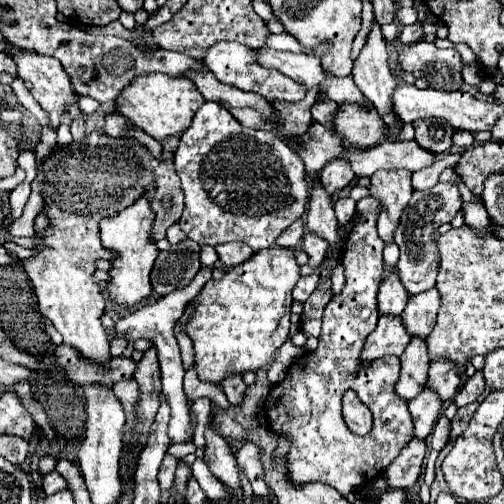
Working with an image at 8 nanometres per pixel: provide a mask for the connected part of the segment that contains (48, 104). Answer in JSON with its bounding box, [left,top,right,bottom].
[10,52,78,128]

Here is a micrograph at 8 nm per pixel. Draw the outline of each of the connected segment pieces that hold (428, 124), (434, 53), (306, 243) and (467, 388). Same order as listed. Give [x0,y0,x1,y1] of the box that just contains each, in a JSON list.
[[414,120,452,154],[398,42,464,92],[302,234,328,270],[454,372,484,406]]

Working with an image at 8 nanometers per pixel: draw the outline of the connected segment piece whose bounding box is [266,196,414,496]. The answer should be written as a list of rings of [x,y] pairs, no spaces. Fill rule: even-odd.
[[[366,196],[356,204],[352,230],[342,250],[346,286],[340,294],[334,294],[324,308],[320,344],[312,352],[312,358],[302,358],[290,368],[288,376],[270,390],[266,400],[270,428],[292,444],[288,452],[288,476],[292,482],[306,484],[320,480],[336,488],[342,496],[352,492],[354,486],[382,474],[400,454],[400,448],[414,438],[408,402],[400,400],[394,392],[396,380],[400,378],[400,358],[386,356],[384,360],[376,360],[372,368],[356,372],[364,340],[376,328],[378,320],[376,292],[384,274],[384,242],[376,232],[378,214],[380,200],[374,196]],[[348,388],[352,388],[372,412],[374,424],[366,436],[356,436],[344,424],[340,402]]]

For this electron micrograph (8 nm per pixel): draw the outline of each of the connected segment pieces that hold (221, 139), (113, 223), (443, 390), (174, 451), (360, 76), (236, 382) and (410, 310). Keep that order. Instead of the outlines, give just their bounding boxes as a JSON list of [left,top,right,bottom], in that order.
[[174,102,308,252],[100,188,158,306],[426,364,460,402],[167,442,196,460],[352,22,402,136],[222,376,246,406],[402,288,440,340]]

